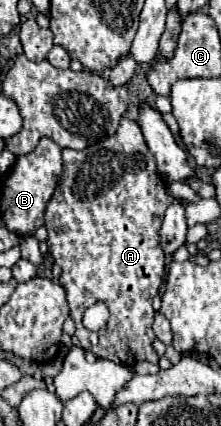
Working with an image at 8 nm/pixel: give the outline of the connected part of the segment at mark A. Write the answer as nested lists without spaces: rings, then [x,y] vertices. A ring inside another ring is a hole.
[[[123,117],[117,133],[97,145],[91,145],[83,151],[63,149],[63,173],[45,209],[45,227],[49,231],[47,247],[55,263],[63,269],[59,283],[67,291],[71,319],[77,325],[75,337],[85,351],[121,365],[131,365],[143,359],[151,363],[159,361],[159,355],[151,347],[151,341],[155,339],[151,329],[155,311],[151,303],[159,293],[165,277],[165,253],[159,245],[157,225],[161,225],[165,209],[173,203],[181,203],[181,199],[167,193],[167,185],[157,171],[155,157],[153,153],[149,153],[141,127],[133,119]],[[97,301],[103,301],[109,307],[111,317],[107,321],[107,327],[103,327],[101,331],[89,331],[81,323],[81,317],[83,311]]]

